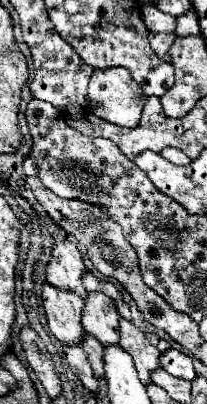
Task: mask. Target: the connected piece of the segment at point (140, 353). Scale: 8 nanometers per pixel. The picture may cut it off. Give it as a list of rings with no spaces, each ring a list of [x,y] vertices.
[[[120,320],[120,348],[126,350],[132,356],[140,382],[144,386],[152,384],[150,382],[150,372],[154,372],[154,368],[160,366],[160,360],[158,360],[160,352],[158,352],[156,346],[152,346],[146,340],[144,332],[138,330],[128,320]]]

